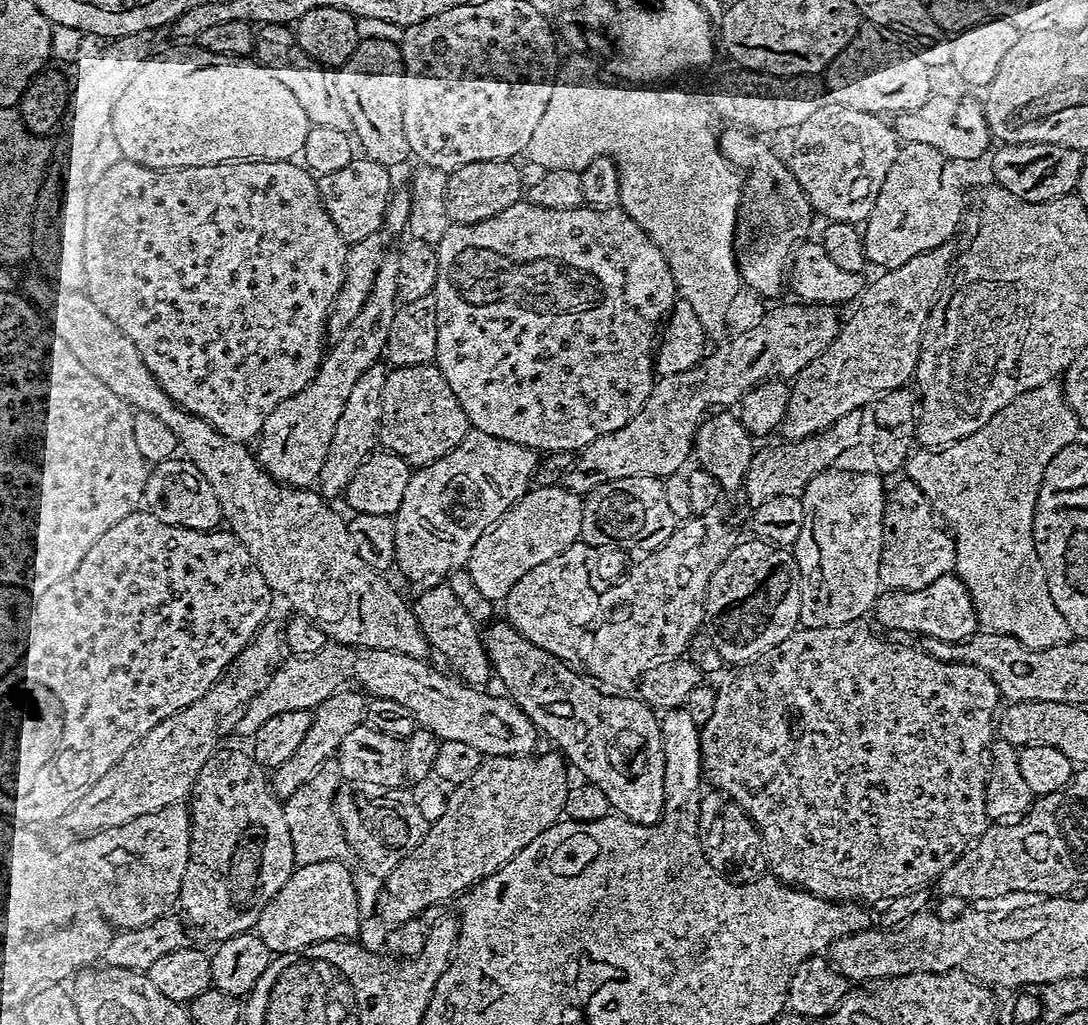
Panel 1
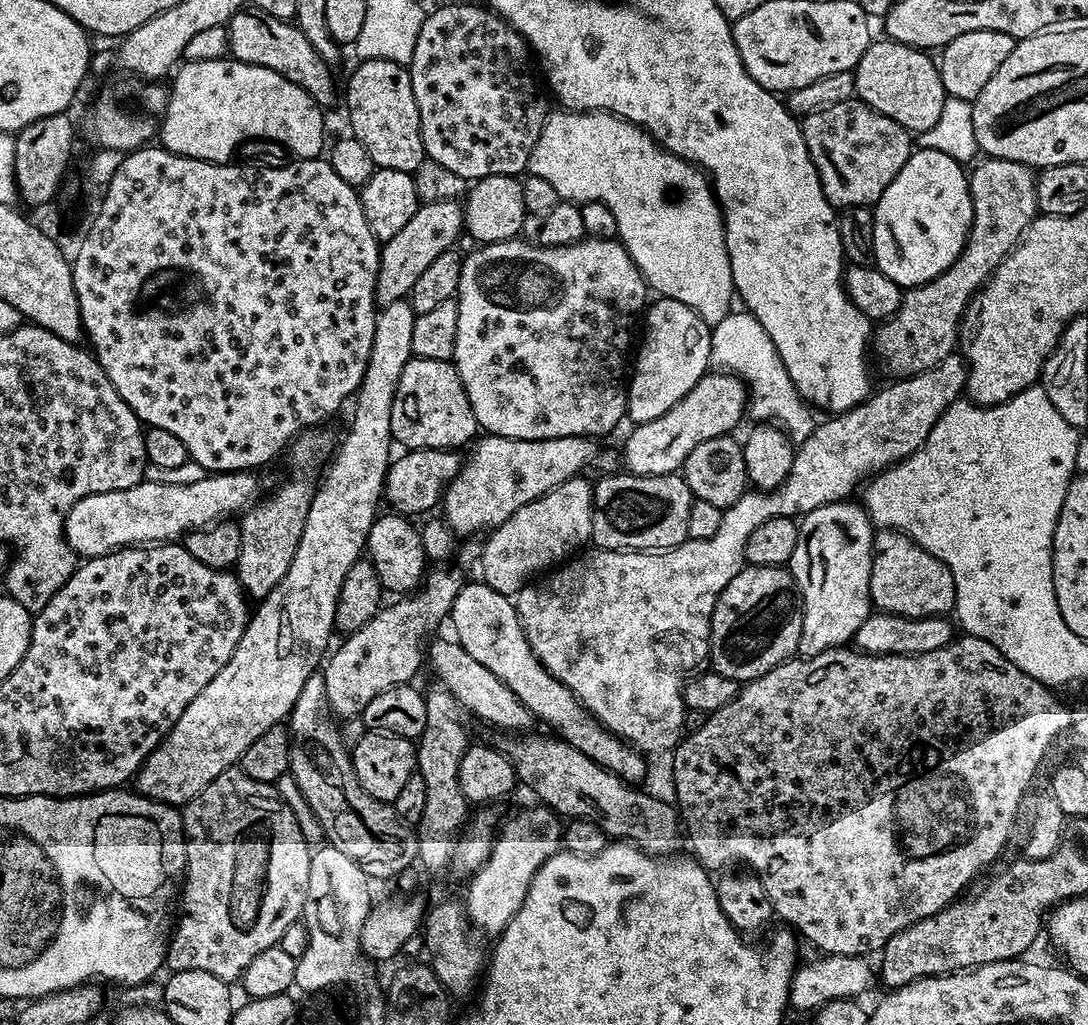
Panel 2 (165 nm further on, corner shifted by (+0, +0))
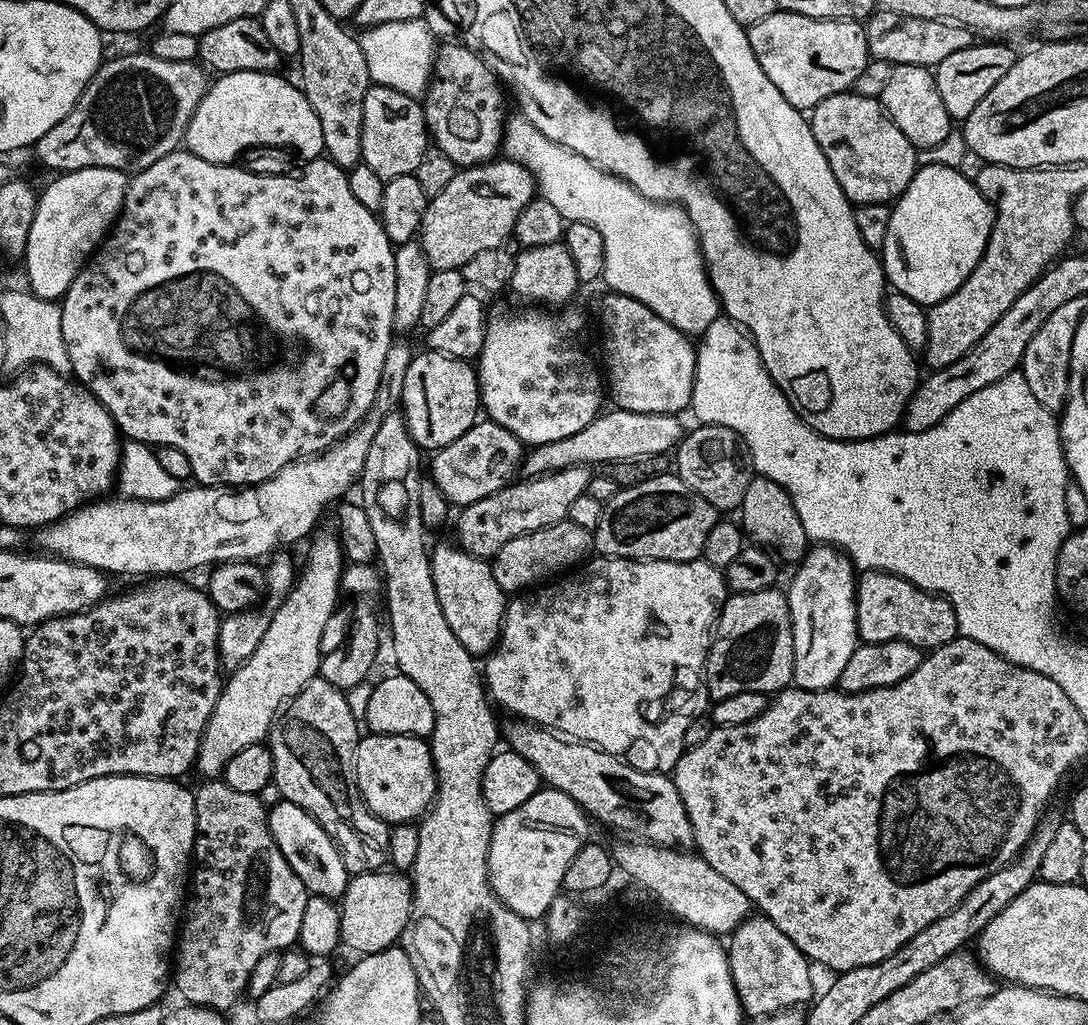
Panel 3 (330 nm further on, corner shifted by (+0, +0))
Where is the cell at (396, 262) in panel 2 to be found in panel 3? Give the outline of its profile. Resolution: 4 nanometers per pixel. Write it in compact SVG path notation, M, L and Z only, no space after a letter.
M507 158L489 160L487 164L475 164L473 168L460 168L456 176L450 178L446 190L429 199L428 209L420 223L418 239L430 267L433 270L461 269L474 254L479 254L482 250L504 248L508 244L507 240L515 233L518 216L537 192L532 175L518 162Z

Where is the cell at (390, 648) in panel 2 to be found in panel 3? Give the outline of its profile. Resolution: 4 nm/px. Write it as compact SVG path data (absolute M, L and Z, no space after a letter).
M584 466L546 472L542 476L510 483L492 496L463 505L459 509L460 517L456 520L455 543L471 556L495 558L498 550L502 550L510 538L518 538L522 534L530 534L569 519L571 512L568 511L579 502L580 495L583 497L587 493L592 477L593 473Z

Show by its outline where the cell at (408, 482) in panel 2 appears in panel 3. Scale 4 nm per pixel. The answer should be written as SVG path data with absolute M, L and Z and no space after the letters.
M480 418L466 430L466 434L462 434L462 438L454 438L450 446L442 446L431 453L430 479L449 505L473 504L513 483L517 479L516 471L521 471L525 455L526 445L510 434L510 430L498 426L498 422Z

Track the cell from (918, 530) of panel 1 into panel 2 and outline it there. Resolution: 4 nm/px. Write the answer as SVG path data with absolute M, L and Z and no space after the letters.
M880 530L872 541L870 594L881 613L892 613L912 620L943 617L956 606L954 578L946 565L902 532Z

